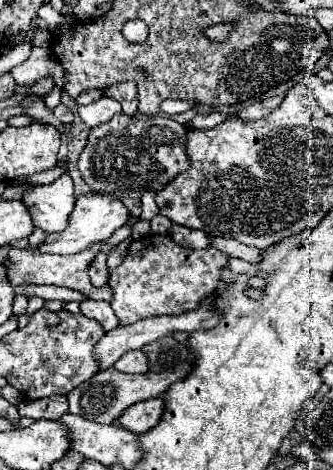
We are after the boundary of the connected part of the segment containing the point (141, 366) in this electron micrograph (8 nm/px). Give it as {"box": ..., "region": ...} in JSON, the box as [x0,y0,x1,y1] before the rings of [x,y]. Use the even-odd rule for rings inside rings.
{"box":[113,351,147,373],"region":[[[129,351],[113,367],[123,373],[145,373],[147,371],[147,357],[143,351]]]}

